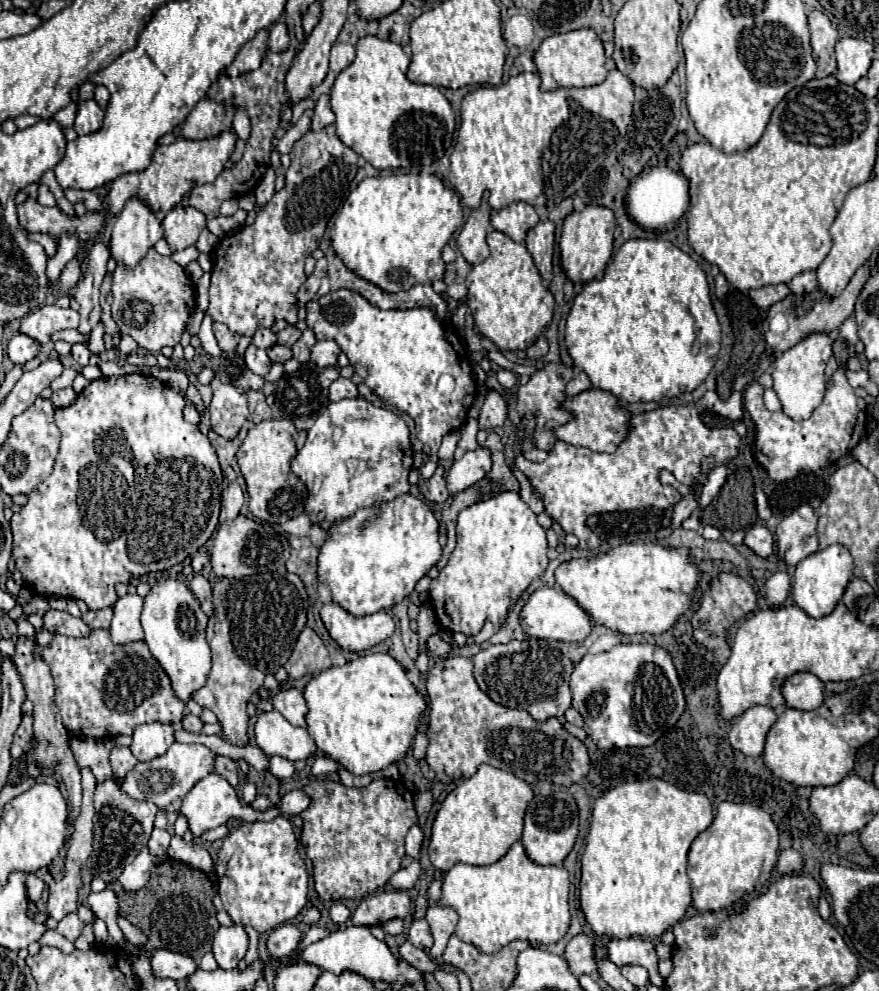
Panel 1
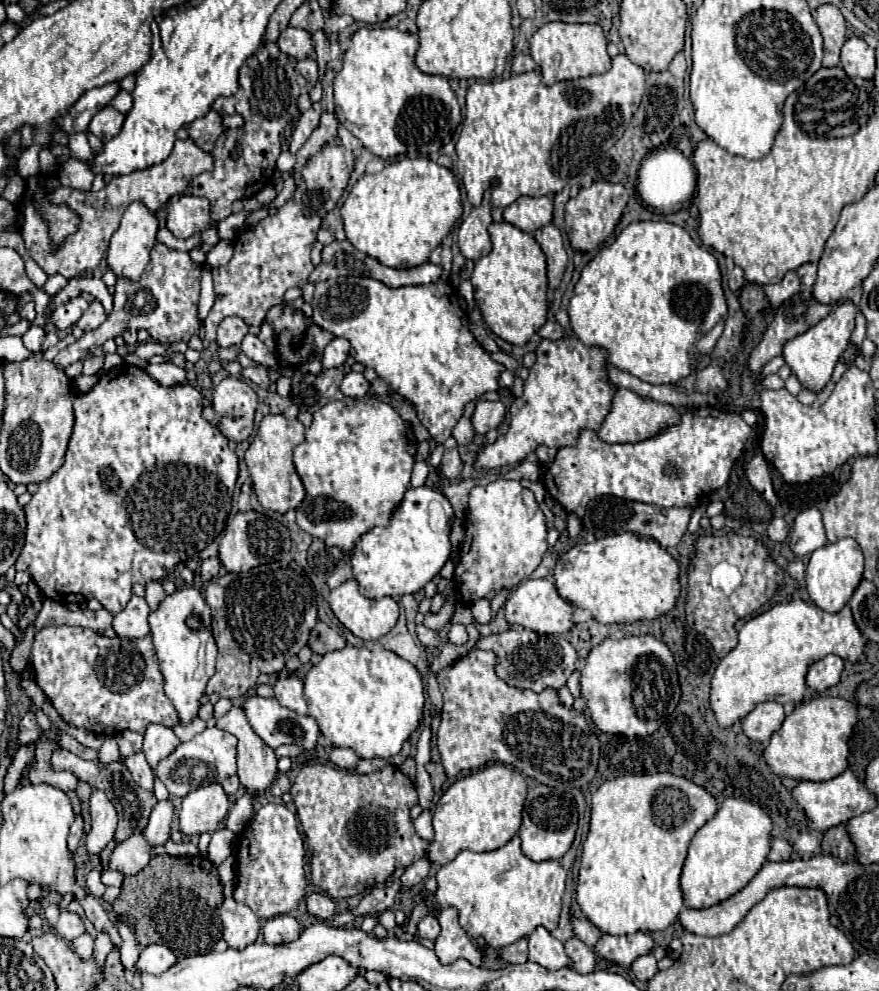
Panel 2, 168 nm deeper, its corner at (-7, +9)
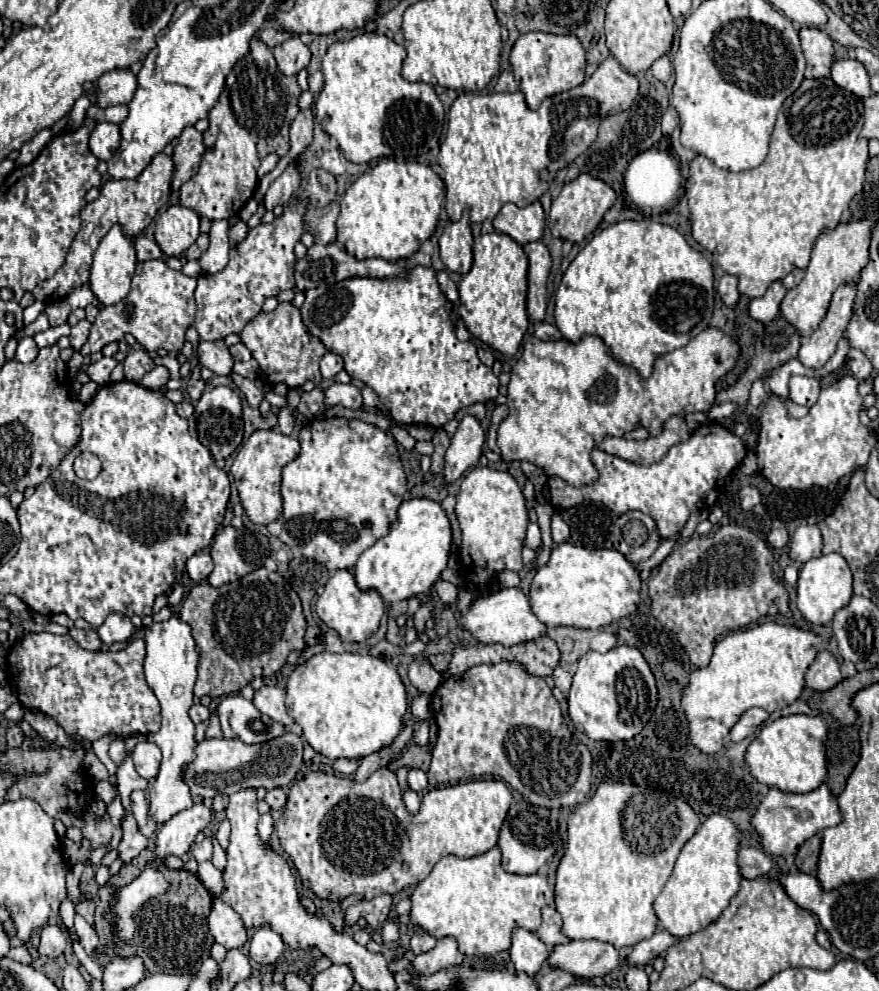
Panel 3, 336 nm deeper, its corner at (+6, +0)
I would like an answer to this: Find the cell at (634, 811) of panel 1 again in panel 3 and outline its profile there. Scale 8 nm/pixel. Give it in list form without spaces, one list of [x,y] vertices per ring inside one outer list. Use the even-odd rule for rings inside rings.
[[[622,782],[600,784],[596,788],[596,792],[592,794],[592,798],[588,798],[584,804],[578,804],[574,808],[574,812],[570,814],[570,818],[568,818],[568,844],[566,844],[566,852],[560,860],[560,866],[556,870],[556,910],[560,912],[562,922],[564,922],[562,932],[572,940],[590,940],[590,938],[594,938],[594,940],[600,940],[600,942],[610,942],[616,948],[624,948],[624,946],[628,948],[628,946],[638,944],[640,940],[650,938],[656,932],[656,926],[658,926],[658,916],[654,912],[654,900],[660,894],[666,880],[670,878],[674,862],[676,862],[682,846],[694,836],[698,826],[700,826],[700,820],[698,820],[696,812],[680,798],[670,798],[668,800],[666,794],[662,794],[662,792],[654,792],[650,788],[640,788],[640,786],[634,786],[634,784],[622,784]],[[654,798],[664,798],[664,802],[658,804],[658,802],[654,802]]]

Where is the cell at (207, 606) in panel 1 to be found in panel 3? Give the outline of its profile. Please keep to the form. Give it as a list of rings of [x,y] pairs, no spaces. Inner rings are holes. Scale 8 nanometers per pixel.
[[[208,550],[194,554],[194,556],[186,562],[186,570],[188,570],[188,574],[190,574],[190,578],[192,578],[194,582],[206,580],[206,578],[210,576],[210,572],[212,572],[212,566],[214,566],[214,564],[212,564],[212,558],[210,558]]]

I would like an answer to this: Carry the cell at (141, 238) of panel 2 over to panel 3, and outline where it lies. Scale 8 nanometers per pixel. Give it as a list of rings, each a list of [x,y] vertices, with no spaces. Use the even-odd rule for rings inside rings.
[[[114,224],[112,230],[100,240],[100,246],[98,246],[98,250],[94,254],[94,262],[92,262],[92,272],[90,272],[90,288],[104,306],[116,304],[128,296],[136,262],[138,260],[136,260],[136,250],[134,250],[132,238],[128,238],[124,234],[120,224]]]

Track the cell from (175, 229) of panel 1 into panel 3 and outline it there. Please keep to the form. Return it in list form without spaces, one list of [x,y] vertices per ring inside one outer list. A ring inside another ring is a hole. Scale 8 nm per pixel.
[[[170,206],[156,220],[156,242],[166,256],[180,256],[198,238],[200,218],[186,206]]]

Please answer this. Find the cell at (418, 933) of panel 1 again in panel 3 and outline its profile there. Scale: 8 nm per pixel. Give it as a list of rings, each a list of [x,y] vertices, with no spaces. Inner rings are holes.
[[[416,930],[416,932],[412,934],[412,940],[410,940],[410,948],[412,948],[414,954],[428,952],[428,950],[434,948],[434,944],[436,944],[436,938],[430,936],[430,934],[424,932],[424,930]]]

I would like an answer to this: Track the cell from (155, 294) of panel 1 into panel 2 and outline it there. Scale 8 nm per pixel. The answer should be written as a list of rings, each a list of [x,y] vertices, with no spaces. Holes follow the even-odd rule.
[[[157,243],[151,249],[151,263],[139,281],[133,283],[127,279],[117,279],[115,295],[113,295],[113,311],[107,315],[105,323],[95,331],[83,333],[81,339],[77,339],[67,349],[59,351],[55,363],[61,369],[65,369],[75,361],[85,359],[85,355],[93,353],[95,347],[101,347],[107,339],[115,339],[123,335],[125,329],[147,329],[149,335],[161,345],[169,345],[175,341],[187,343],[193,335],[199,335],[197,303],[199,303],[201,271],[203,267],[193,263],[189,253],[181,253],[173,249],[169,251],[165,245]]]

